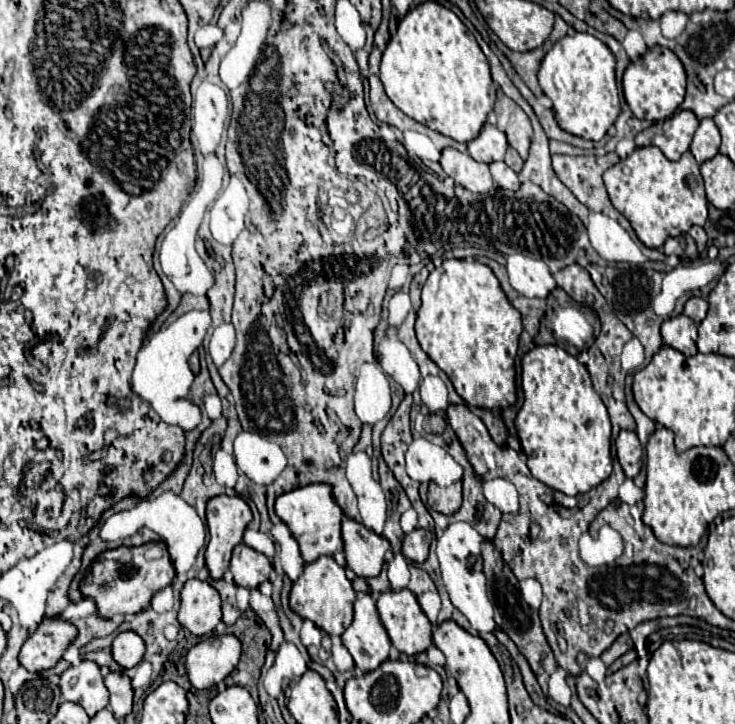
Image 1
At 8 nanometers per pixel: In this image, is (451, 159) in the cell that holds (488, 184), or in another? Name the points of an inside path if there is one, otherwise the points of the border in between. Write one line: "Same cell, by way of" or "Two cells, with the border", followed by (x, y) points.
Same cell, by way of (470, 177)

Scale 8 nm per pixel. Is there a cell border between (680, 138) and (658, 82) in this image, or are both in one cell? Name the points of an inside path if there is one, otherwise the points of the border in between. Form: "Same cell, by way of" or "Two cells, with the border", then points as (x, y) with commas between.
Two cells, with the border (652, 123), (667, 119), (678, 110)

